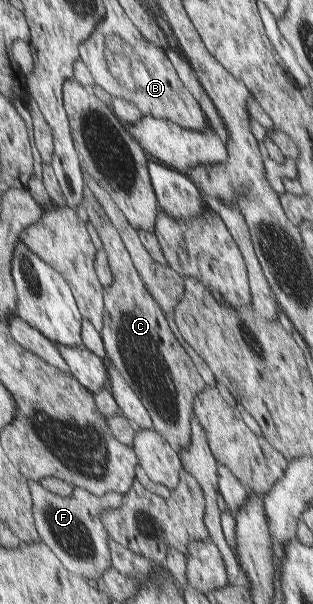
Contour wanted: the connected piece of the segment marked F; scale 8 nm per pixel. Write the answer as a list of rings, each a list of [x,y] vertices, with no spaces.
[[[29,481],[34,506],[33,513],[41,540],[61,558],[62,564],[75,575],[90,580],[98,580],[109,568],[112,568],[108,534],[103,525],[101,514],[114,506],[124,504],[122,493],[110,491],[101,497],[92,491],[77,487],[71,497],[63,497],[50,492],[42,483]]]

